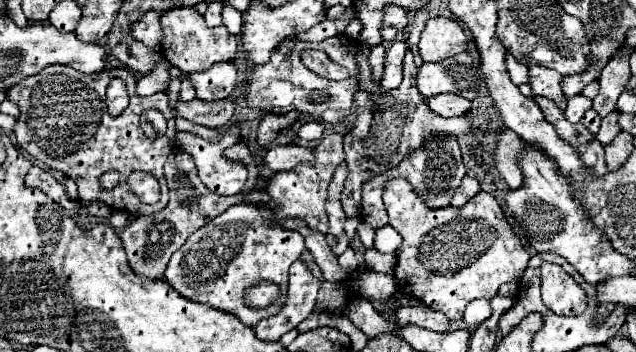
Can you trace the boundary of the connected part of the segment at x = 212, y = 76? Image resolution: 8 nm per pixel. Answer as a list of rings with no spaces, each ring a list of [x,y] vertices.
[[[231,61],[215,63],[215,67],[209,67],[201,73],[179,73],[179,81],[183,79],[191,81],[197,91],[197,97],[203,101],[227,99],[237,83],[237,67]]]

